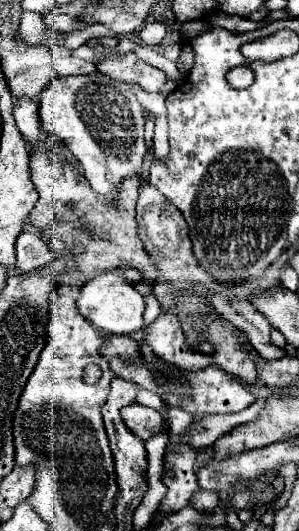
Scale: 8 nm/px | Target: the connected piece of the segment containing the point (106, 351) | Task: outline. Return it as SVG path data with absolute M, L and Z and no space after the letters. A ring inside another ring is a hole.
M107 334L105 344L99 348L99 352L109 362L111 370L117 376L121 376L129 382L135 382L141 388L151 390L165 404L181 404L181 408L185 408L187 412L193 412L193 414L239 412L255 402L255 396L249 394L241 382L237 384L237 380L233 376L225 374L225 370L221 370L219 366L207 366L197 372L181 372L181 368L173 368L173 364L165 364L165 360L161 360L161 358L155 362L147 362L143 358L141 342L135 342L133 338L125 336L125 334L117 334L117 336Z

